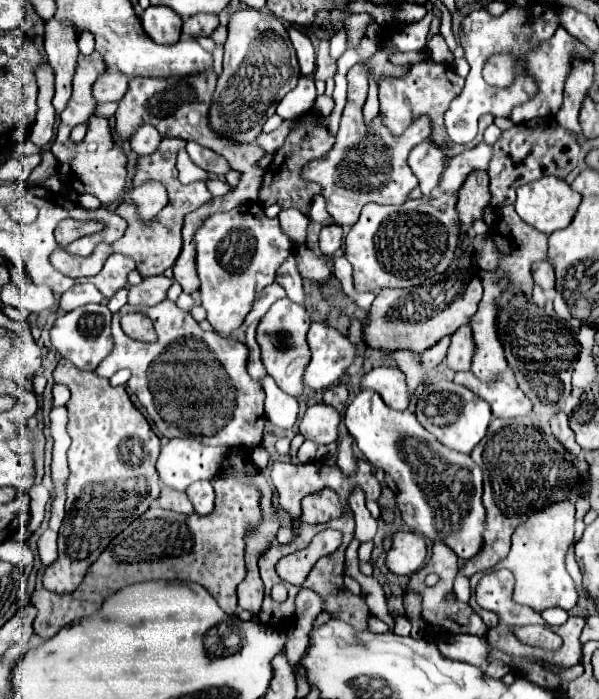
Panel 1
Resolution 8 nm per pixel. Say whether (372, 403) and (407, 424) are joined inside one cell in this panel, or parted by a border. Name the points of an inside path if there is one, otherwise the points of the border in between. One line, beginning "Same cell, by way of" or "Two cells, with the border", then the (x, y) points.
Same cell, by way of (389, 418)

